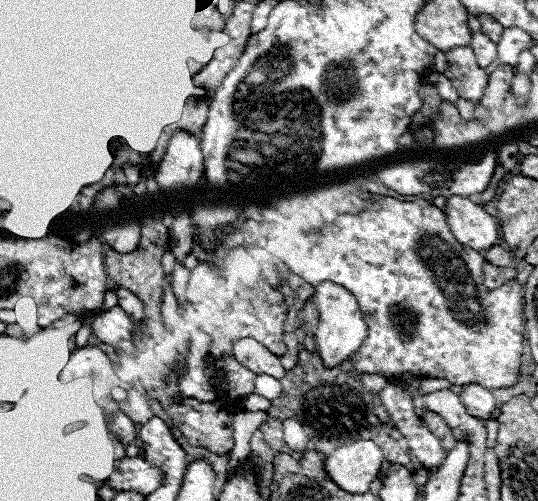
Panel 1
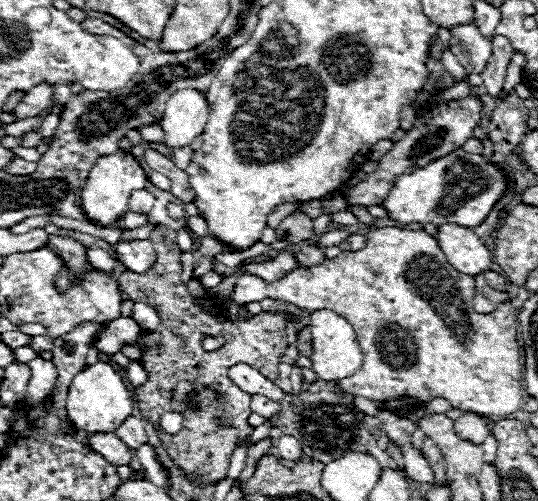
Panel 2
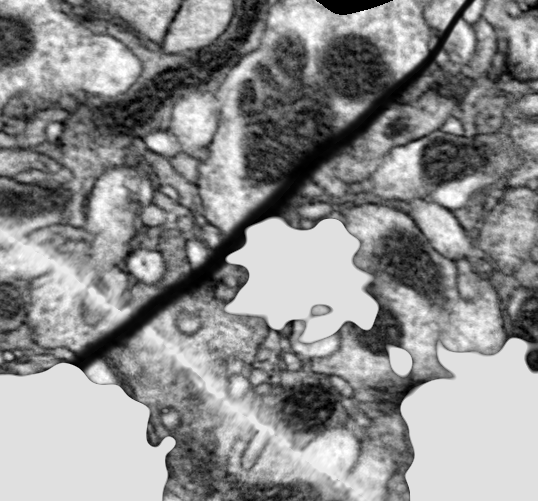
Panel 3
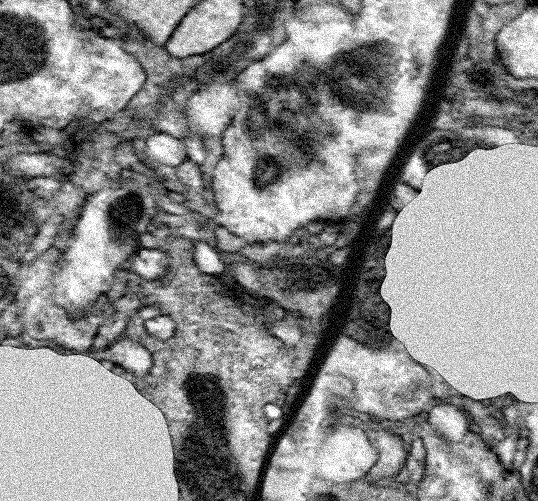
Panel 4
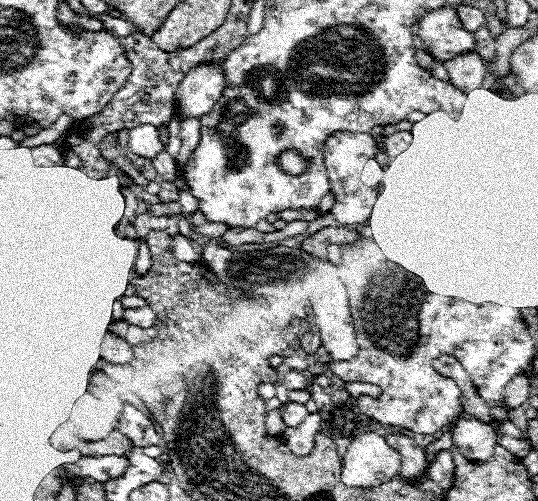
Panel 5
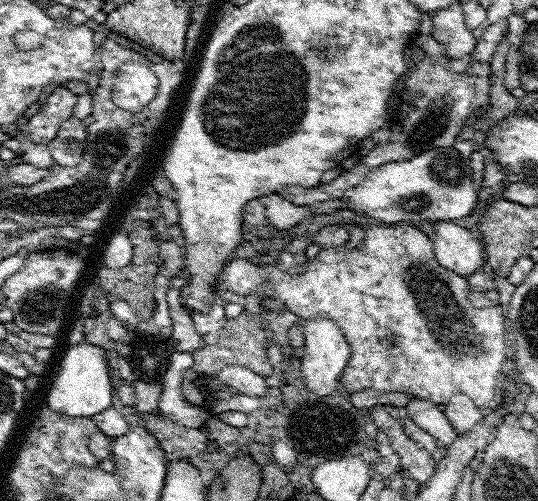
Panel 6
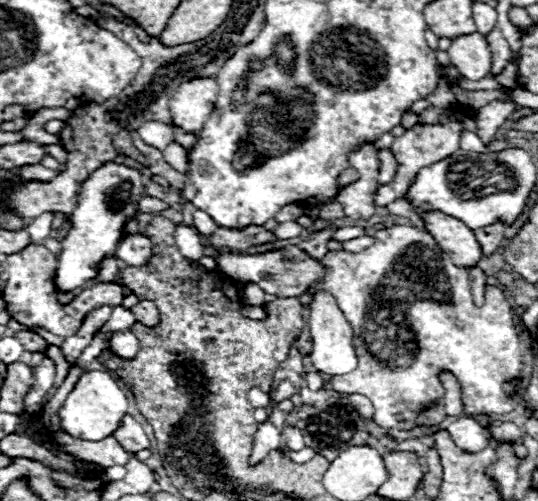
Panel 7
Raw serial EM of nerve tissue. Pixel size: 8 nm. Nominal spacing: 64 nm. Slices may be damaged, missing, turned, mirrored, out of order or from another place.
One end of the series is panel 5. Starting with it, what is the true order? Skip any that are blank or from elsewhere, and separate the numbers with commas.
5, 4, 7, 3, 2, 1, 6

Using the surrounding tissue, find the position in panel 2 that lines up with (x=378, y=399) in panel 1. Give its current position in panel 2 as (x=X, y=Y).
(x=372, y=419)

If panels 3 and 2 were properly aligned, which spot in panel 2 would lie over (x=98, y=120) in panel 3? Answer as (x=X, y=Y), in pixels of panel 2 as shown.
(x=95, y=115)

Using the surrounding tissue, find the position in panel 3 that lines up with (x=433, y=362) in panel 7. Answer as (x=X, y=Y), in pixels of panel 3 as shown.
(x=416, y=348)

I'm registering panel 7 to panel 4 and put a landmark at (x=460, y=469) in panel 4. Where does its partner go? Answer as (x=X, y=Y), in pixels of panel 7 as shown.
(x=480, y=486)

